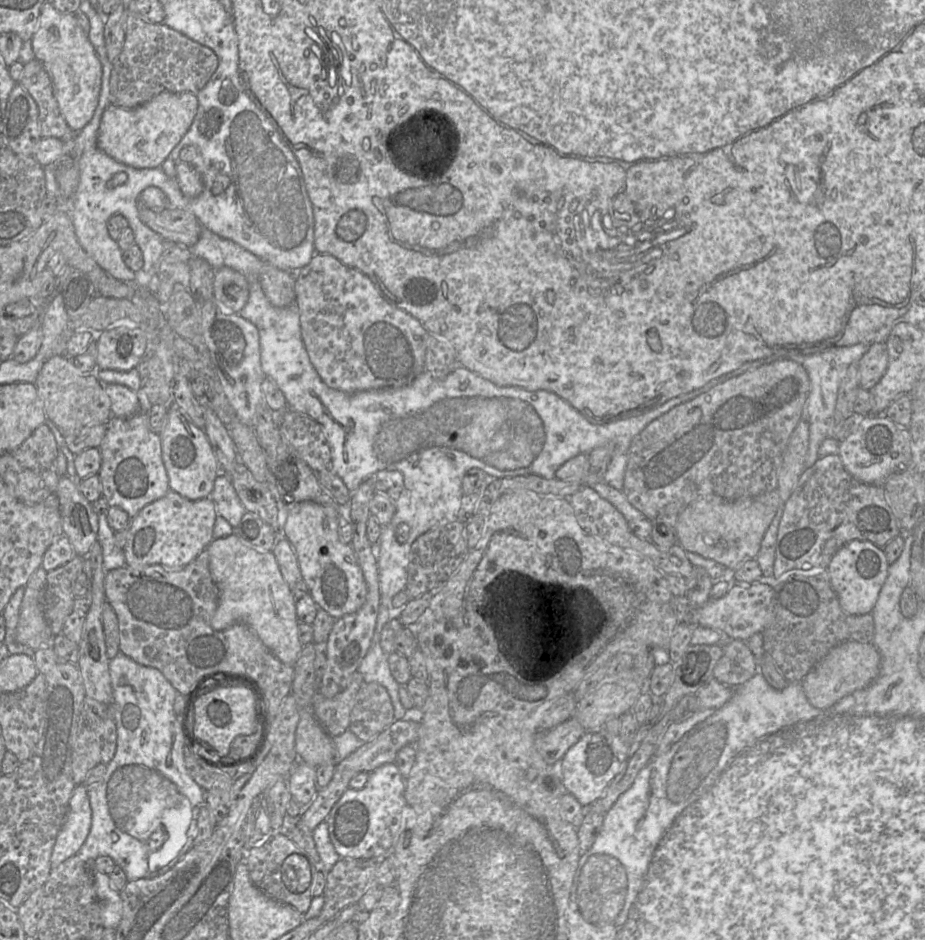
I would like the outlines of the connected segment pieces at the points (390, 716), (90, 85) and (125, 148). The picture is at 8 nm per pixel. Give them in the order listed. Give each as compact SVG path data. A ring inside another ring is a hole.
M364 682L355 695L348 730L367 743L394 721L394 708L386 688L376 682Z
M48 1L41 8L38 29L31 38L34 59L39 60L52 82L53 93L67 125L74 132L81 131L92 119L99 102L102 86L102 64L88 35L81 29L73 14L58 12Z
M162 92L134 109L109 105L101 116L97 147L117 162L135 169L161 167L189 130L197 108L197 96L189 92Z

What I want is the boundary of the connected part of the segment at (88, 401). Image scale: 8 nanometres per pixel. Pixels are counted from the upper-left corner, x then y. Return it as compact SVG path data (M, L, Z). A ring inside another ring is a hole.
M55 355L45 362L35 386L47 419L64 435L75 435L86 426L107 425L114 417L103 382L78 369L67 355Z

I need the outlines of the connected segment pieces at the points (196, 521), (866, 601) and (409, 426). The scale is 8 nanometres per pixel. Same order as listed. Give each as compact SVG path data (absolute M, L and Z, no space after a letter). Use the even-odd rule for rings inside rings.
M170 490L164 497L146 505L131 519L123 547L125 567L142 569L150 565L161 565L169 570L184 568L206 550L214 539L217 516L212 499L189 500Z
M852 540L841 547L831 558L826 571L842 610L849 615L871 613L887 578L888 568L884 549L869 541Z
M206 228L202 229L198 241L189 250L193 257L206 260L214 269L228 267L247 279L249 299L237 314L258 330L261 367L265 378L270 379L282 391L287 401L287 410L305 414L320 425L330 448L330 471L342 479L347 489L355 491L368 477L374 477L377 472L388 467L402 474L404 486L399 499L394 503L395 513L391 521L382 527L374 548L380 606L383 606L383 611L387 611L387 618L390 609L394 609L394 596L405 590L413 542L428 531L457 521L463 496L462 479L468 470L478 468L495 478L536 474L552 479L557 469L569 459L579 454L588 454L595 448L609 446L612 448L612 458L604 475L604 482L622 490L628 449L634 437L650 422L729 378L784 359L801 364L811 383L804 407L804 418L809 422L806 469L818 460L819 447L830 436L838 389L846 369L850 364L858 363L870 346L876 343L863 339L861 344L833 346L811 354L780 349L768 357L748 361L725 376L699 389L671 398L653 409L607 424L590 422L554 392L501 386L461 365L456 366L444 378L433 378L424 371L411 384L402 388L347 394L328 387L311 364L302 341L296 304L279 308L266 298L259 283L259 275L264 263L268 262ZM400 524L410 527L405 544L398 543L395 537Z

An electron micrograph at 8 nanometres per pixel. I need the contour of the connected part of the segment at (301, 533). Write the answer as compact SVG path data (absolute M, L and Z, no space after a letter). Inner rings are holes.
M301 502L288 507L284 537L296 553L302 580L318 609L324 610L335 620L359 610L366 601L367 586L352 546L342 543L338 534L341 521L349 520L349 502L337 507L324 507L314 502Z

